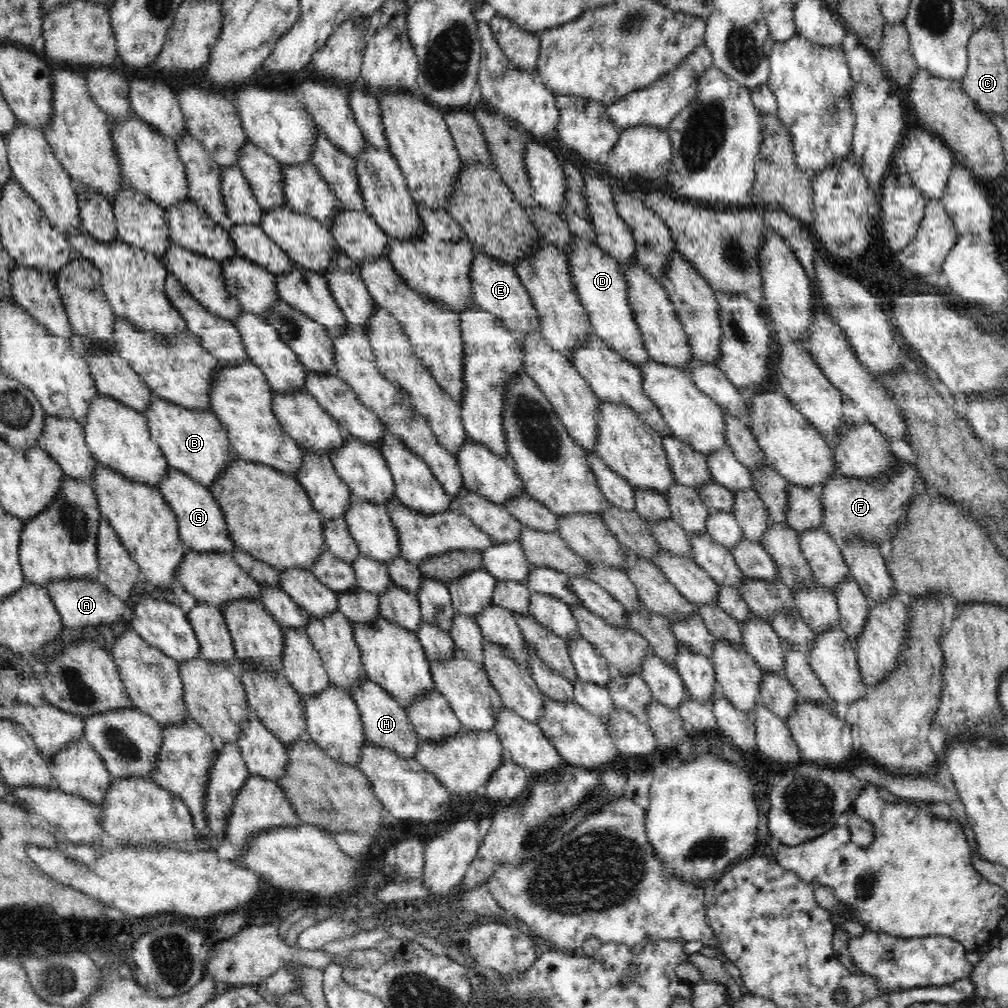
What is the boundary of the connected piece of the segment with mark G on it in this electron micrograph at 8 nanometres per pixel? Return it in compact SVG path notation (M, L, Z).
M168 466L168 476L157 487L178 519L178 534L182 542L196 552L227 552L232 555L236 545L228 533L226 516L208 487L198 484L183 472Z

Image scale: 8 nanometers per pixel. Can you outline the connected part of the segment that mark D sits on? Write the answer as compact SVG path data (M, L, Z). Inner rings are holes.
M575 236L571 246L573 246L573 252L567 256L569 256L572 281L574 281L581 304L587 311L595 335L624 360L634 363L637 367L651 360L650 353L642 341L642 333L638 329L633 309L629 304L628 282L622 266L600 249L598 244L592 245L578 236Z

